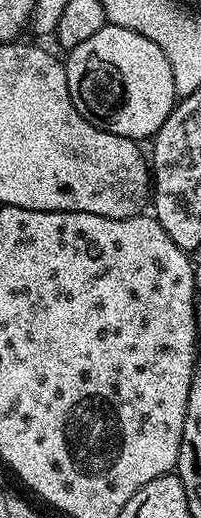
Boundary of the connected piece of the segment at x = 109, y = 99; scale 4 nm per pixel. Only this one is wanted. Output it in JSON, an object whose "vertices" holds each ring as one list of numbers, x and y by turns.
{"vertices":[[107,23,67,54,66,79,70,99,86,123,137,143,155,137,178,100,174,71,162,47,138,31]]}

